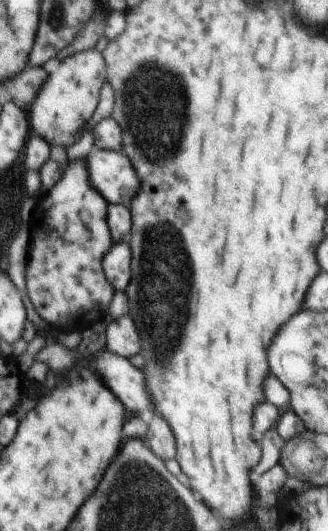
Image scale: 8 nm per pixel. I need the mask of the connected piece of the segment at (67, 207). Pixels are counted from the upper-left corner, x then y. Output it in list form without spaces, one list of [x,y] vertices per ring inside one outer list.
[[[86,159],[70,161],[60,181],[33,207],[30,221],[26,289],[36,313],[62,333],[83,332],[108,313],[115,289],[106,279],[102,260],[110,251],[108,201],[92,187]]]

